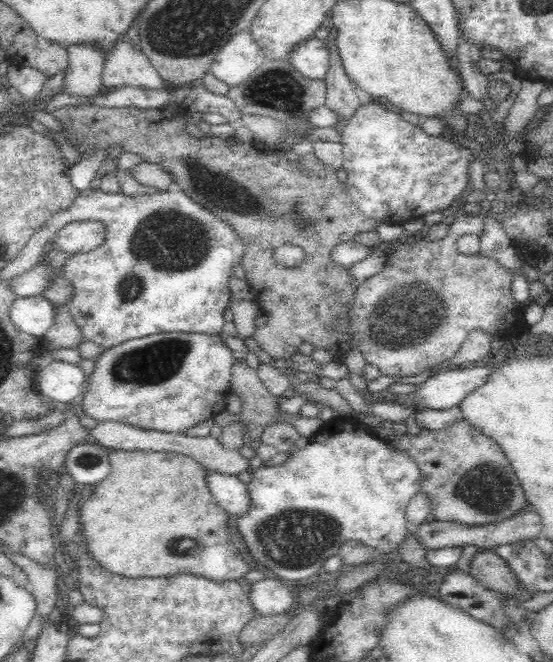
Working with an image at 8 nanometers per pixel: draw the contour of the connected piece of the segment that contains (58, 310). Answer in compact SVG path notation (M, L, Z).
M55 305L52 324L44 334L50 342L49 350L60 347L74 347L84 341L81 332L65 305Z

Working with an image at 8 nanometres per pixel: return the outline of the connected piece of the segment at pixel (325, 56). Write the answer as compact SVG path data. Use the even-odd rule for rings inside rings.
M312 37L297 44L288 61L306 78L323 80L330 66L330 52L324 40Z

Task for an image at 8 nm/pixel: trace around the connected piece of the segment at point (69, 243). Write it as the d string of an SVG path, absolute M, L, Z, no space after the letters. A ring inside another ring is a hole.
M82 220L66 224L50 240L53 248L67 256L94 250L105 239L105 226L99 220Z

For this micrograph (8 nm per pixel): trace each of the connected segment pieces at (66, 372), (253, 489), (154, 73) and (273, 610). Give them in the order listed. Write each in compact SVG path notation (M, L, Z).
M53 360L34 378L35 390L47 401L72 403L82 397L88 378L78 365Z
M337 416L335 420L326 422L321 432L310 438L306 448L293 452L282 464L251 469L251 473L253 477L251 482L247 484L250 510L244 516L236 518L236 528L238 528L238 532L240 532L242 540L244 540L244 544L247 544L246 548L248 548L248 552L250 552L254 562L257 562L259 566L272 570L276 576L280 576L284 580L294 580L300 584L312 584L323 580L325 578L324 562L331 556L336 556L340 546L350 540L356 540L371 546L374 552L379 555L391 555L409 533L406 510L411 498L420 491L420 478L422 478L418 465L408 457L408 454L389 446L386 439L381 439L368 430L365 424L346 416Z
M124 34L107 54L101 76L103 87L137 86L154 90L166 89L159 72L151 65L147 56L134 49Z
M265 578L247 587L247 593L257 616L274 616L292 608L292 588L277 579Z

